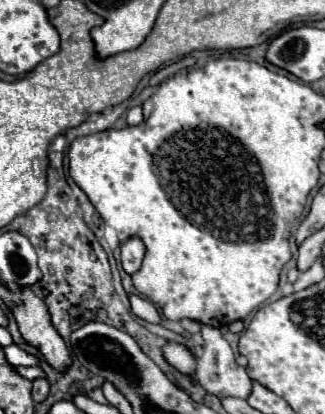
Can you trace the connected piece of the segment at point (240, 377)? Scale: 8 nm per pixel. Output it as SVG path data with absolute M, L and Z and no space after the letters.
M203 326L201 336L205 340L203 352L197 358L197 380L201 380L201 386L215 396L247 398L251 394L251 378L237 364L221 330Z

